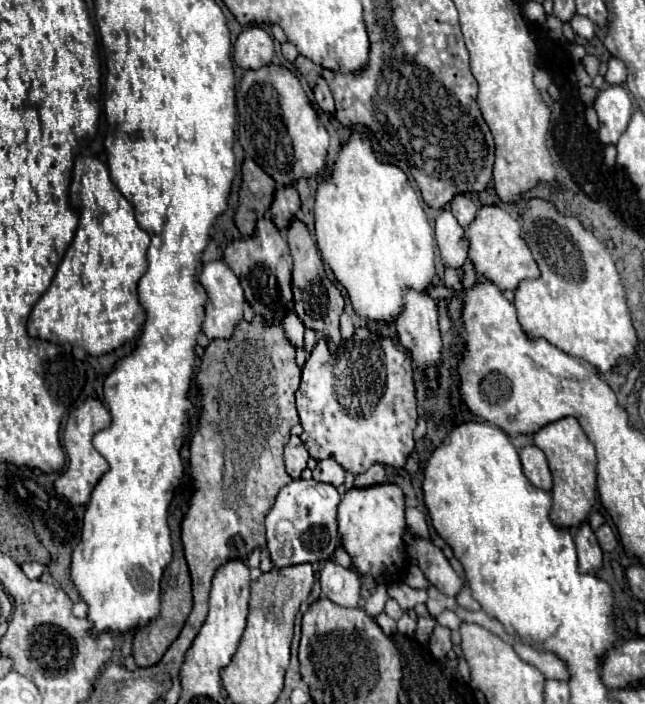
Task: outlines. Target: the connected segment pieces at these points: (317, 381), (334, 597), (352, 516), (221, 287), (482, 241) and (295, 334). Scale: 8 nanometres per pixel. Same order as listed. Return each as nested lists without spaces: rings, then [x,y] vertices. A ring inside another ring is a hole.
[[[360,326],[354,332],[354,338],[342,340],[336,352],[328,350],[324,338],[316,342],[302,368],[302,382],[296,392],[296,406],[300,424],[304,428],[300,440],[306,446],[308,454],[316,460],[334,458],[344,470],[352,474],[362,474],[376,462],[396,468],[404,466],[406,458],[414,450],[412,432],[418,422],[418,408],[410,356],[394,346],[392,338],[380,336],[366,326]]]
[[[330,560],[320,572],[320,586],[322,586],[322,594],[340,606],[356,606],[360,602],[358,574]]]
[[[374,484],[366,488],[350,488],[338,506],[338,530],[342,534],[342,546],[352,558],[356,572],[364,576],[378,576],[388,570],[390,578],[398,576],[396,562],[406,562],[402,552],[404,522],[404,494],[396,484]]]
[[[212,260],[204,264],[202,274],[198,278],[200,286],[206,290],[208,300],[204,306],[204,322],[202,322],[202,332],[212,340],[212,338],[228,338],[232,334],[232,328],[240,322],[242,318],[242,304],[244,304],[244,292],[240,286],[238,276],[230,270],[230,266],[224,260]]]
[[[482,206],[476,220],[466,228],[466,238],[470,240],[468,256],[472,258],[476,272],[494,282],[502,292],[516,290],[520,282],[540,276],[540,268],[522,236],[520,222],[514,220],[506,210],[500,210],[498,206]]]
[[[286,312],[284,320],[282,320],[282,326],[284,326],[284,332],[288,336],[288,340],[294,344],[294,346],[302,346],[302,336],[304,336],[304,324],[302,320],[296,316],[296,312]]]

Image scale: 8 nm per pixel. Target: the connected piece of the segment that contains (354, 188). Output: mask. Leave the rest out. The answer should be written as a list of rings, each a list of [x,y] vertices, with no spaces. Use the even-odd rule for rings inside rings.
[[[354,130],[346,144],[342,144],[332,172],[320,182],[314,200],[316,240],[322,260],[332,268],[336,280],[348,290],[352,306],[358,316],[366,320],[394,320],[404,306],[404,288],[424,292],[434,278],[434,232],[422,210],[420,198],[410,186],[408,174],[400,166],[382,162],[374,150],[368,132]]]

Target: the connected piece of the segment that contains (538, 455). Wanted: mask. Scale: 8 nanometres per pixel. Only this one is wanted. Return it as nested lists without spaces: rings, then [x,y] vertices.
[[[528,444],[520,448],[520,460],[522,460],[524,474],[528,476],[528,480],[536,484],[536,488],[544,488],[546,492],[550,492],[552,476],[550,476],[550,468],[548,468],[548,460],[544,452],[538,446]]]

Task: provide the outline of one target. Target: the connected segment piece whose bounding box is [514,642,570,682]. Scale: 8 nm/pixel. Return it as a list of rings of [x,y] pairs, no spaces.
[[[514,642],[514,650],[516,650],[518,656],[528,656],[528,664],[540,668],[540,672],[546,678],[564,680],[564,682],[570,680],[570,670],[568,670],[566,662],[562,658],[558,658],[556,654],[536,650],[536,648],[532,648],[528,644],[522,644],[522,642]]]

